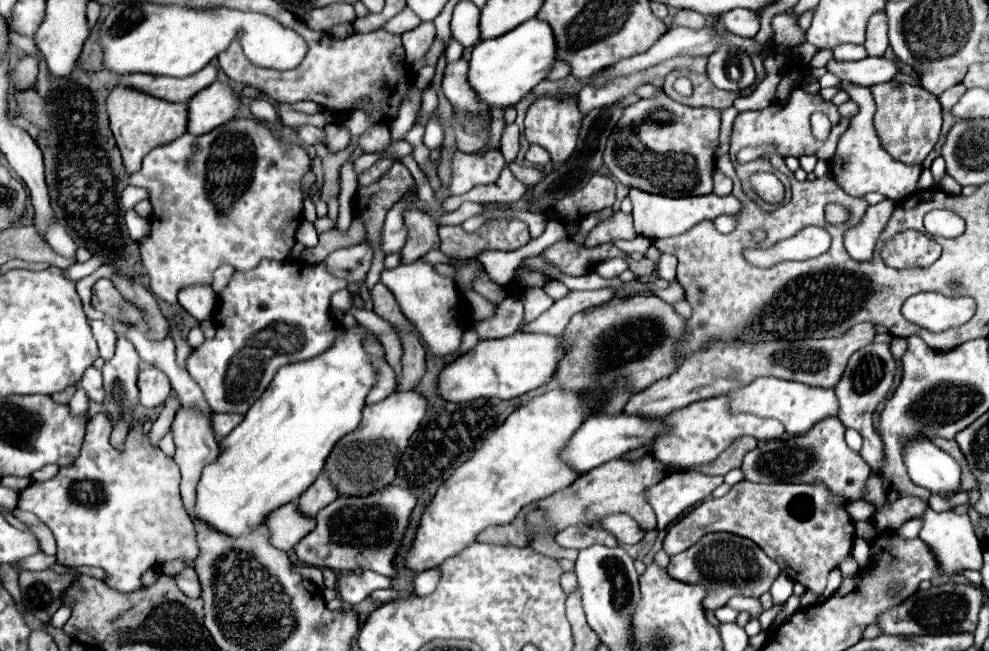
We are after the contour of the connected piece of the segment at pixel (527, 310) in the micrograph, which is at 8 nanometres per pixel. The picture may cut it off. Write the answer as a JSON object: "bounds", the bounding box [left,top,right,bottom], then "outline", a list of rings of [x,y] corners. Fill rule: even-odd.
{"bounds":[520,288,554,328],"outline":[[[526,288],[522,292],[522,302],[524,302],[524,320],[520,328],[536,320],[542,312],[546,312],[554,304],[554,300],[542,288]]]}

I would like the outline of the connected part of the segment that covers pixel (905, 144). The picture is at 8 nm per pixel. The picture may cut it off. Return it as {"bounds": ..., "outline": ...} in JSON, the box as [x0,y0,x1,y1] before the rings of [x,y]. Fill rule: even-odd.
{"bounds":[872,82,942,164],"outline":[[[886,82],[872,86],[872,96],[876,102],[874,114],[874,128],[880,138],[882,148],[896,160],[904,164],[922,164],[924,158],[930,154],[934,144],[938,142],[940,128],[942,128],[942,106],[938,98],[926,92],[922,86],[900,84],[900,82]]]}

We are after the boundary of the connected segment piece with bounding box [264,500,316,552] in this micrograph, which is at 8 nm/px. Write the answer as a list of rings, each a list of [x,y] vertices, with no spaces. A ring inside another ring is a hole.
[[[298,500],[288,502],[274,512],[270,512],[264,520],[270,530],[272,546],[280,550],[292,550],[308,532],[316,528],[316,518],[306,516],[298,510]]]

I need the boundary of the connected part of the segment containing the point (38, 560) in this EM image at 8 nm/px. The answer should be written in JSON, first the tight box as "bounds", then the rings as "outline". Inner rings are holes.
{"bounds":[20,552,56,570],"outline":[[[38,552],[26,560],[20,562],[26,570],[46,570],[46,568],[52,568],[56,564],[56,556],[48,556],[44,552]]]}

